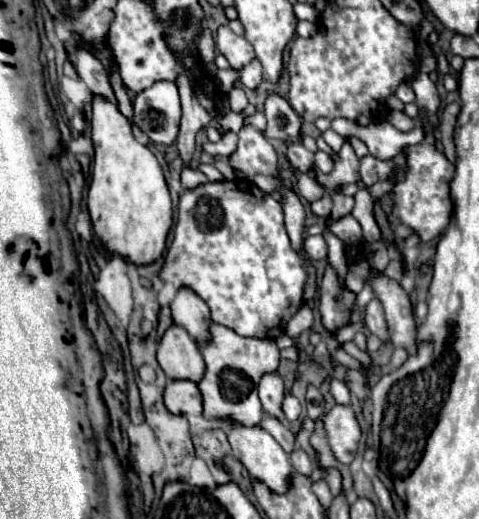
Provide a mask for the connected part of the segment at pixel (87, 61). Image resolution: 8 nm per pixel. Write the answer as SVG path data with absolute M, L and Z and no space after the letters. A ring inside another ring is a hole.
M75 48L73 50L73 56L75 56L75 70L77 74L81 76L81 80L89 86L89 90L93 94L101 94L105 98L109 98L111 102L115 102L115 96L113 96L113 90L109 86L109 78L107 78L107 72L103 68L103 64L95 58L93 52L89 52L87 48Z

